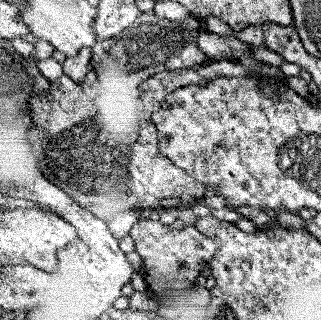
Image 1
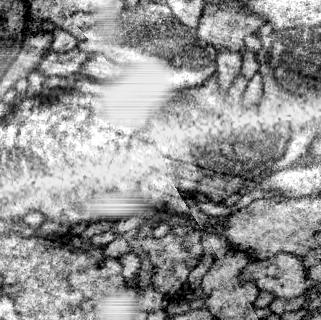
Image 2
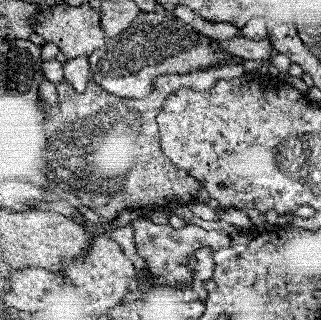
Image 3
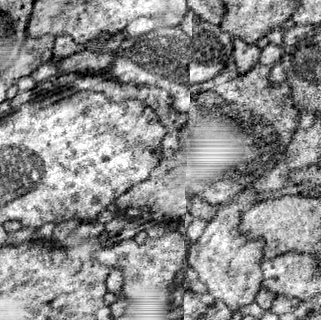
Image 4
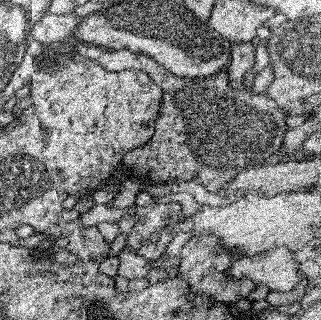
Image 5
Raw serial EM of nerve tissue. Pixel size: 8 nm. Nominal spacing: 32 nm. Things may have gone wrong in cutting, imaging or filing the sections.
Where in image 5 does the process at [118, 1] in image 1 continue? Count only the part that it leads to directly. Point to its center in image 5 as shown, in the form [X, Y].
[201, 2]

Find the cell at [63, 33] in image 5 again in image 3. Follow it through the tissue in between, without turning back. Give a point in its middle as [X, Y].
[241, 47]

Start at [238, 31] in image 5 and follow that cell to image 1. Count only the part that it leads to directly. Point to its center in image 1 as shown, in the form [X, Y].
[68, 29]

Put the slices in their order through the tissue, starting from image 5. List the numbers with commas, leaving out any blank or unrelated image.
5, 2, 3, 4, 1

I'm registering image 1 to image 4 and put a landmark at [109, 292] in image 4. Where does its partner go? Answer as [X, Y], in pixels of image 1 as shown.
[209, 278]

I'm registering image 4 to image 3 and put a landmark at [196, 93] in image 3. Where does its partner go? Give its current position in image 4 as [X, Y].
[122, 107]

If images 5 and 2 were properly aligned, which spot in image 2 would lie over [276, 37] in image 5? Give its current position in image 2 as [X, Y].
[263, 48]

